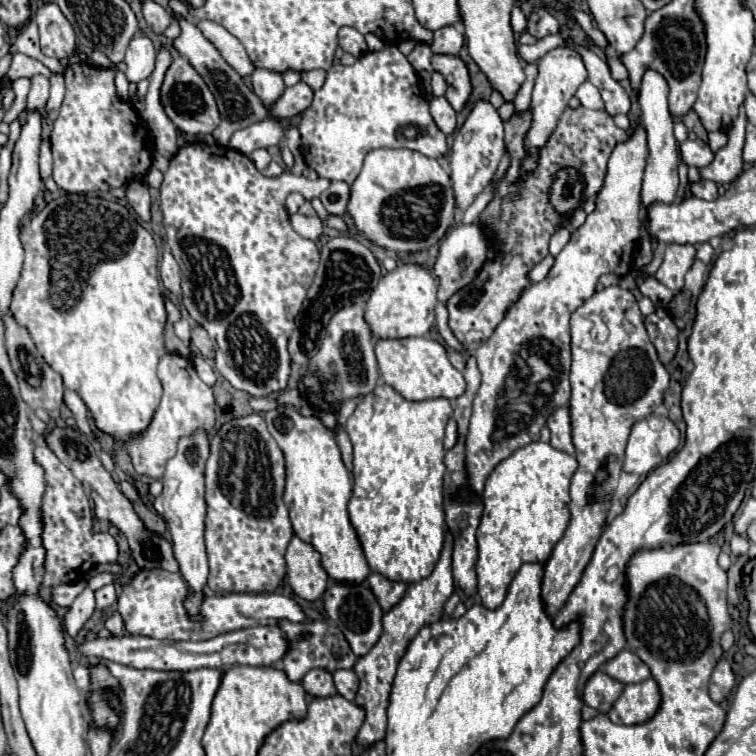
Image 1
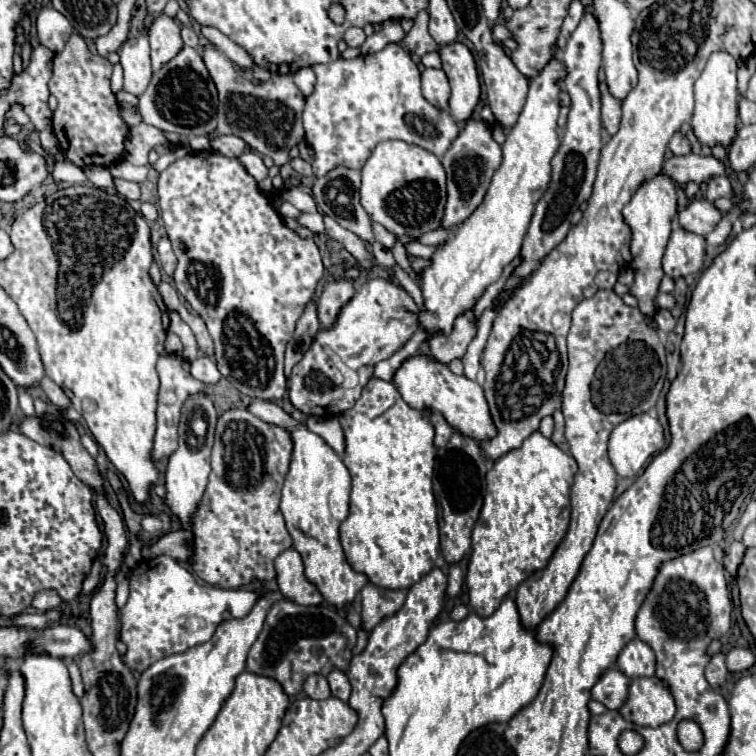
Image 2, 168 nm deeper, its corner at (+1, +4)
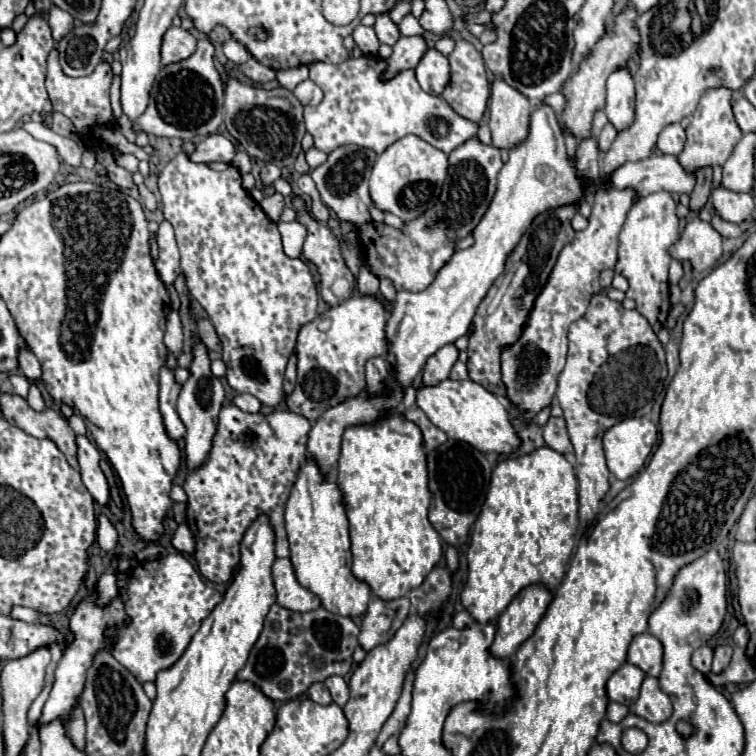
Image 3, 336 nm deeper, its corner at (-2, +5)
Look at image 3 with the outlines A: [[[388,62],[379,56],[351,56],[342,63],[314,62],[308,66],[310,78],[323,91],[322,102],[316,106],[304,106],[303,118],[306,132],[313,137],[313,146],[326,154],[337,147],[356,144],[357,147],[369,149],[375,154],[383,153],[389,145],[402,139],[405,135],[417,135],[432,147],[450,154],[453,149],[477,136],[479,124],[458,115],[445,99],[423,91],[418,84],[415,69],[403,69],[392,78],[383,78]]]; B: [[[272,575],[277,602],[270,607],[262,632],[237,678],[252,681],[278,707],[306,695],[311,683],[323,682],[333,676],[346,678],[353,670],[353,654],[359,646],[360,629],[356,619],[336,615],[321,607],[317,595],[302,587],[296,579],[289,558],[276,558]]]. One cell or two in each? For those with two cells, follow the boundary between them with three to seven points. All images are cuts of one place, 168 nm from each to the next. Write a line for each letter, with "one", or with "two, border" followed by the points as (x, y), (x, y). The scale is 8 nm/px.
A: one
B: two, border (277, 603), (300, 612), (320, 607)

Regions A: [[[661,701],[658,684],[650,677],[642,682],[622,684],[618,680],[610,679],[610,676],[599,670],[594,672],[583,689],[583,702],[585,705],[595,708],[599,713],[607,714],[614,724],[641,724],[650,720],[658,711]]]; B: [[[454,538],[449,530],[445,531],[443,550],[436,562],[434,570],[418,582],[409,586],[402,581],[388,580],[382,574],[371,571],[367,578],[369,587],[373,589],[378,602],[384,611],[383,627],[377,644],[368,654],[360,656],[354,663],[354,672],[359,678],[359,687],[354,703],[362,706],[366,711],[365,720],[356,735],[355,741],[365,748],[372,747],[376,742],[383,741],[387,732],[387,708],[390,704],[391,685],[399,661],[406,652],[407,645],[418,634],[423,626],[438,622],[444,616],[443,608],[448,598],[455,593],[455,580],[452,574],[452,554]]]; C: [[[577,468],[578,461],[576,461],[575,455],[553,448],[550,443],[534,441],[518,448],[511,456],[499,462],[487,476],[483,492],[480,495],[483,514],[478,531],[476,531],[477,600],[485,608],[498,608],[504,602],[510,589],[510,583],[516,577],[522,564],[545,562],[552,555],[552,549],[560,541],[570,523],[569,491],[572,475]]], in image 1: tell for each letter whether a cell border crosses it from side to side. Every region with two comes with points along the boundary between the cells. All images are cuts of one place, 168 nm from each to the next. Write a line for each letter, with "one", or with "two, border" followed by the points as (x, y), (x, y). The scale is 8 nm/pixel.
A: two, border (625, 684), (615, 699), (607, 713)
B: two, border (408, 586), (397, 602), (384, 613)
C: one

